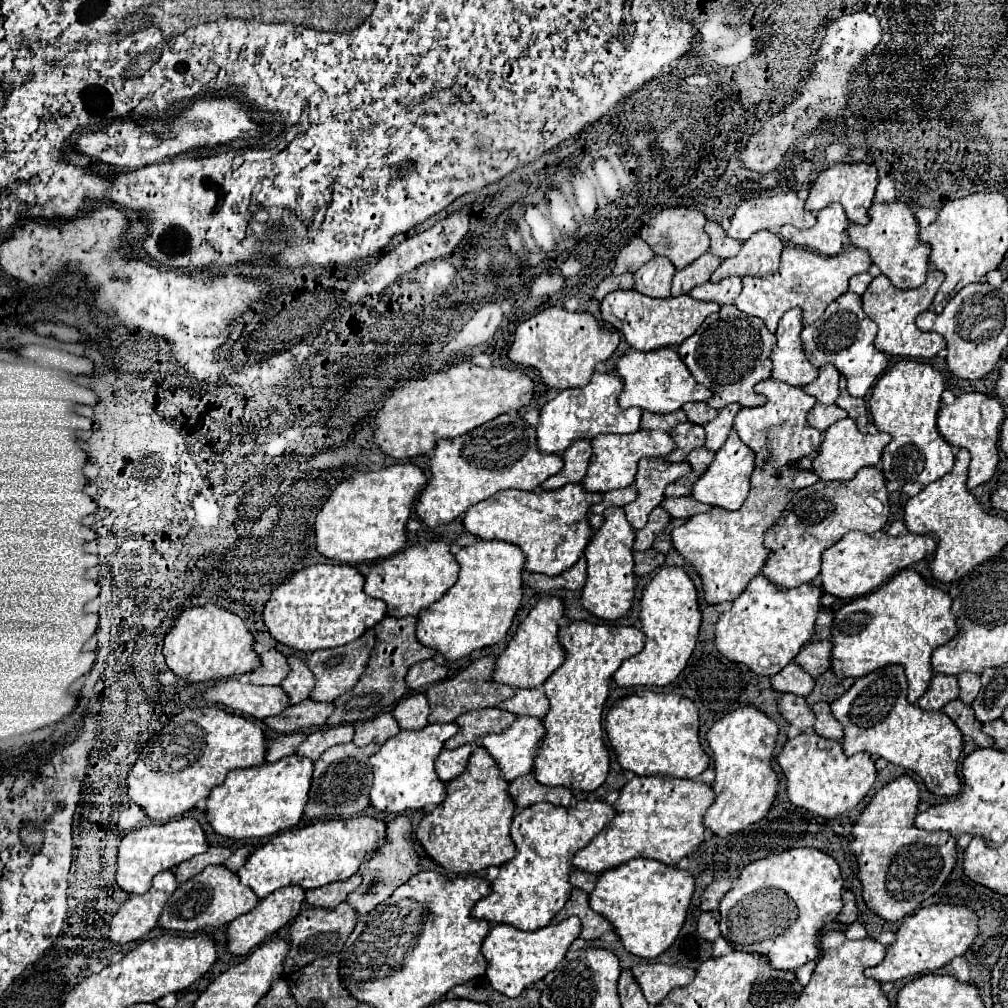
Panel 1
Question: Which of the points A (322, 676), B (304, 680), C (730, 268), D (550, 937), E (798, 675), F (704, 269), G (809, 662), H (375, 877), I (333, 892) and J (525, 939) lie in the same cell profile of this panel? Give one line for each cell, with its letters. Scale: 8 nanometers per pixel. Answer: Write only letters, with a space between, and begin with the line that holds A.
A
B
C
D J
E
F
G
H
I

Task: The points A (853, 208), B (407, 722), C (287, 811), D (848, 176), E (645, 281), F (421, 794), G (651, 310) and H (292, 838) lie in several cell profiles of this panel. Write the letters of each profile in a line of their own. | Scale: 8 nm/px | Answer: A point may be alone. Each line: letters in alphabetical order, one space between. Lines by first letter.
A D
B
C
E
F
G
H

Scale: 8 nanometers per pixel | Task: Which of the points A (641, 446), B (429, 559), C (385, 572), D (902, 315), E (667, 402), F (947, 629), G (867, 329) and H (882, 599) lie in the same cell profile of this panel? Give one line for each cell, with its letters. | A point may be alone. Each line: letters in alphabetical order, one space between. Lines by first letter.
A
B C
D
E
F H
G

